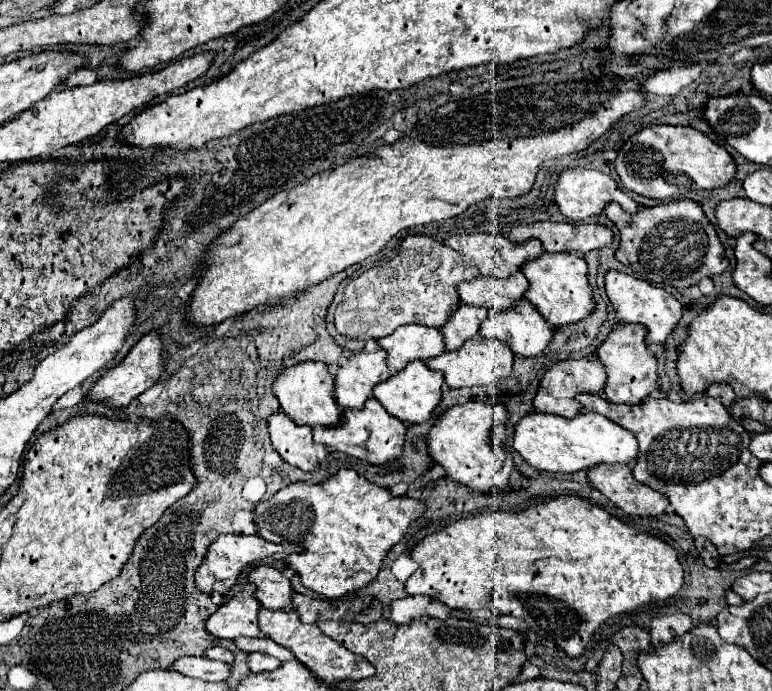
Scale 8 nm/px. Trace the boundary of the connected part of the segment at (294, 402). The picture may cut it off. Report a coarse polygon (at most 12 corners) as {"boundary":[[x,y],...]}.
{"boundary":[[323,362],[285,368],[273,382],[301,426],[335,426],[333,374]]}

